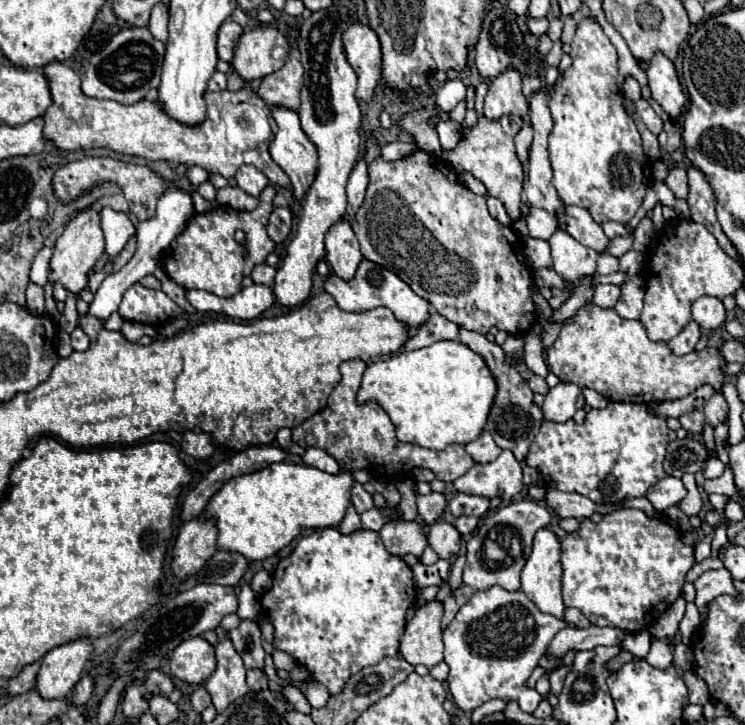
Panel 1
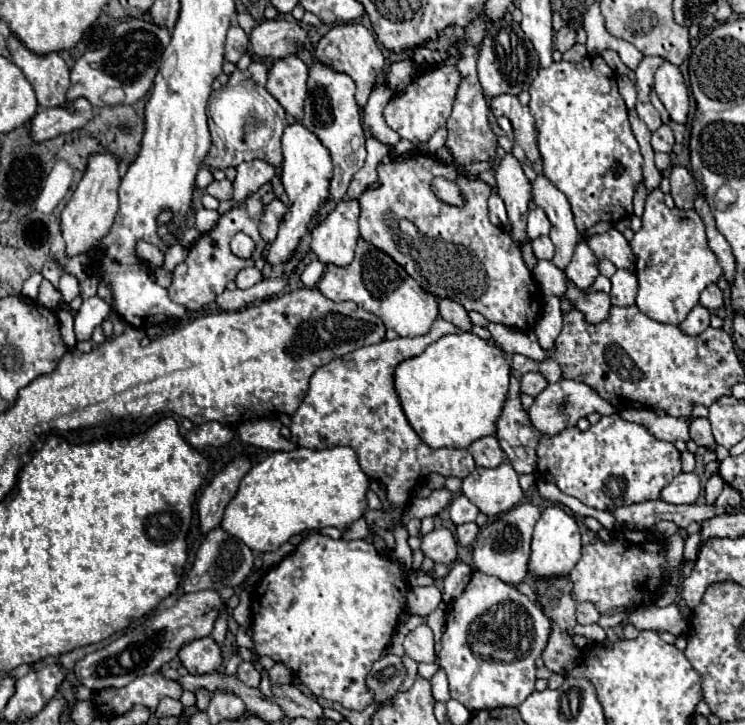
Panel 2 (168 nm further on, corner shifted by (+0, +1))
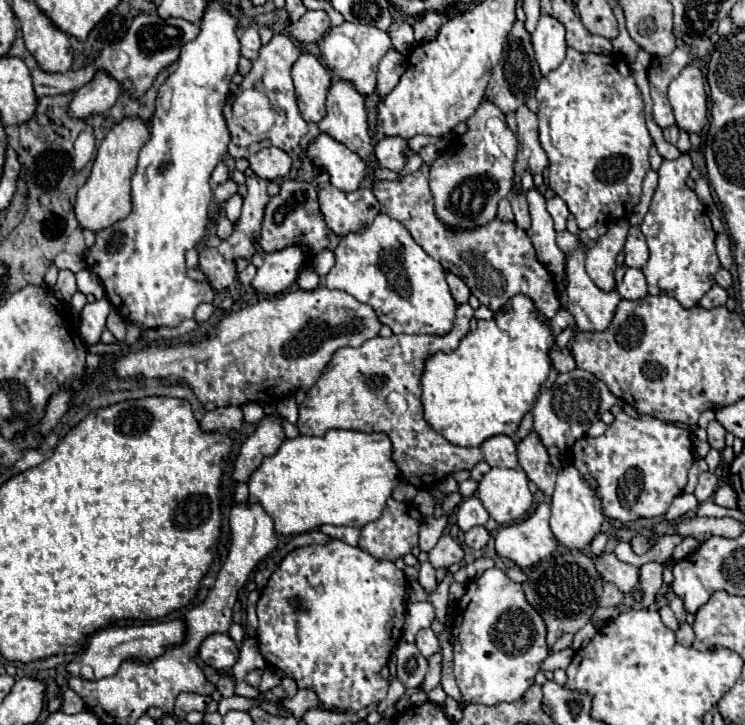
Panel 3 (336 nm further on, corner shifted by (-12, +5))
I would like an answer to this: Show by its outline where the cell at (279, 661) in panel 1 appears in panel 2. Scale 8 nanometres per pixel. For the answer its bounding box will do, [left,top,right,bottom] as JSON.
[268,663,292,685]

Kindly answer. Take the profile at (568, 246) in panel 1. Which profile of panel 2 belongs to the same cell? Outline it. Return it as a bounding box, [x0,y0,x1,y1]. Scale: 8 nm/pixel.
[564,241,598,289]

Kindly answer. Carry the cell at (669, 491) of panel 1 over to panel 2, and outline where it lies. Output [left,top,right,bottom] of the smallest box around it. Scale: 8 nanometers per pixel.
[660,473,700,505]

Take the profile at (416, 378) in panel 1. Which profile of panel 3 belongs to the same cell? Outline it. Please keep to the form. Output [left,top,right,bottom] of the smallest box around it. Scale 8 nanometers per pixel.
[422,295,556,447]

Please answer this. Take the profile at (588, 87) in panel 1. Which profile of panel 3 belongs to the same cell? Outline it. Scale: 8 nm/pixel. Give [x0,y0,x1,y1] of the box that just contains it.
[536,47,652,229]

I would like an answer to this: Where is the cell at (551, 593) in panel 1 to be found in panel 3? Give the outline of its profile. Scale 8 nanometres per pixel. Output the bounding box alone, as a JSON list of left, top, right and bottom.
[550,467,604,551]

